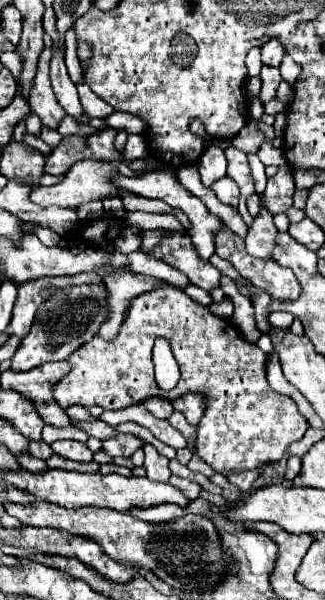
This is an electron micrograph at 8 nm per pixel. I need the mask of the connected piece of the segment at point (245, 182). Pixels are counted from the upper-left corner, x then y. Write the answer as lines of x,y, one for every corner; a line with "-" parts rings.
229,147
229,149
225,149
225,157
227,157
227,177
231,177
239,185
238,211
241,211
243,220
250,227
253,223
253,217
247,211
246,200
251,193
255,193
255,187
253,187
247,155
235,147

